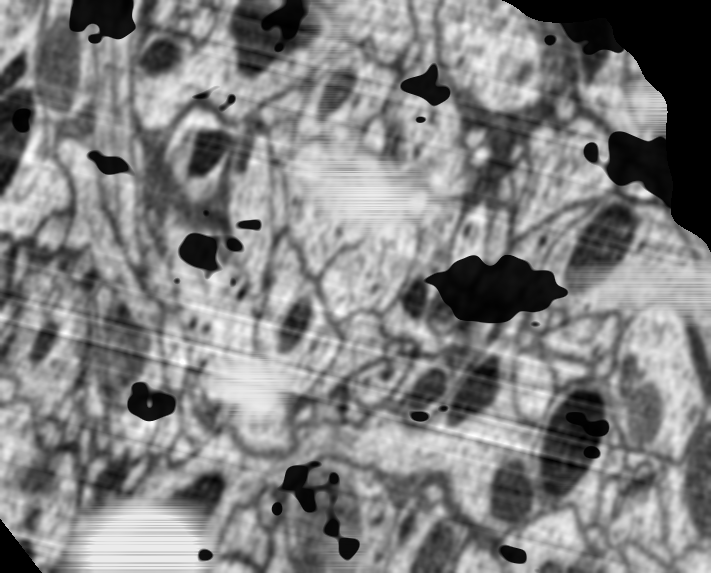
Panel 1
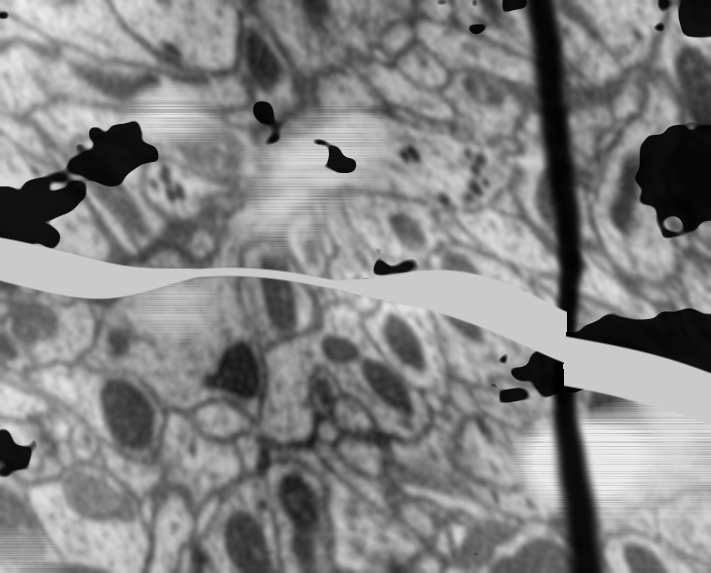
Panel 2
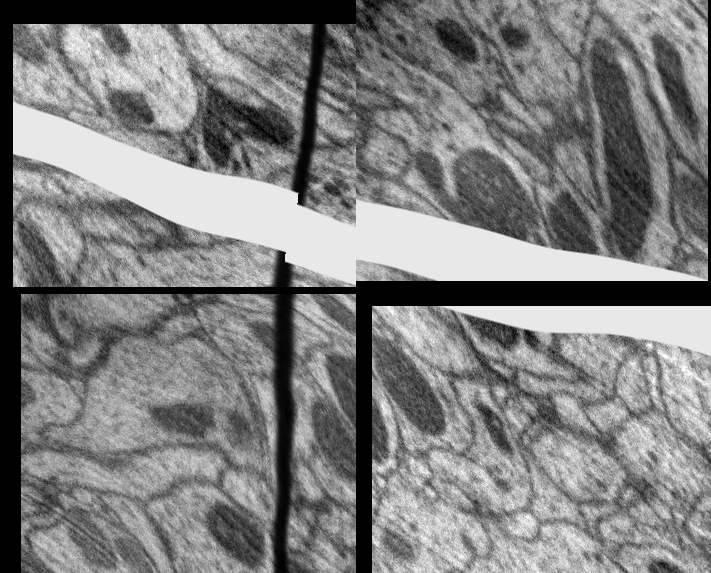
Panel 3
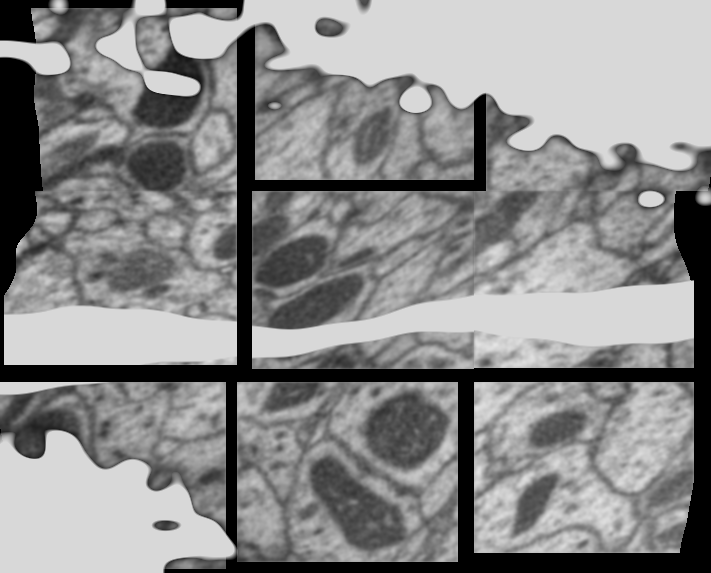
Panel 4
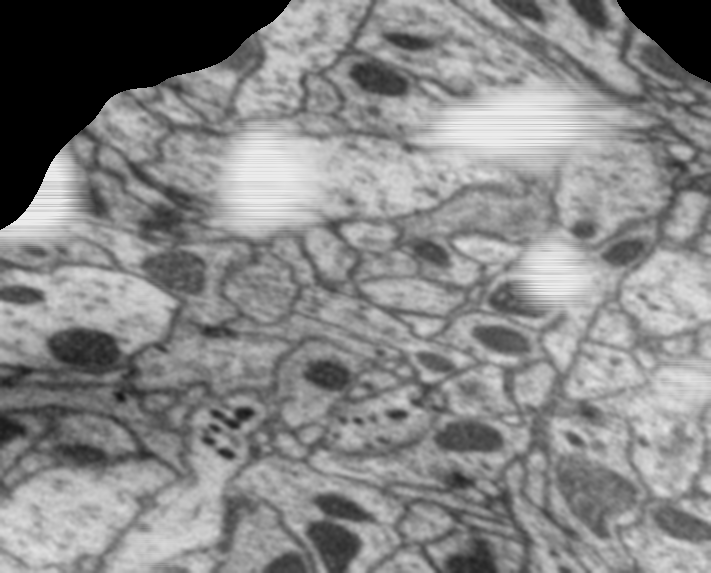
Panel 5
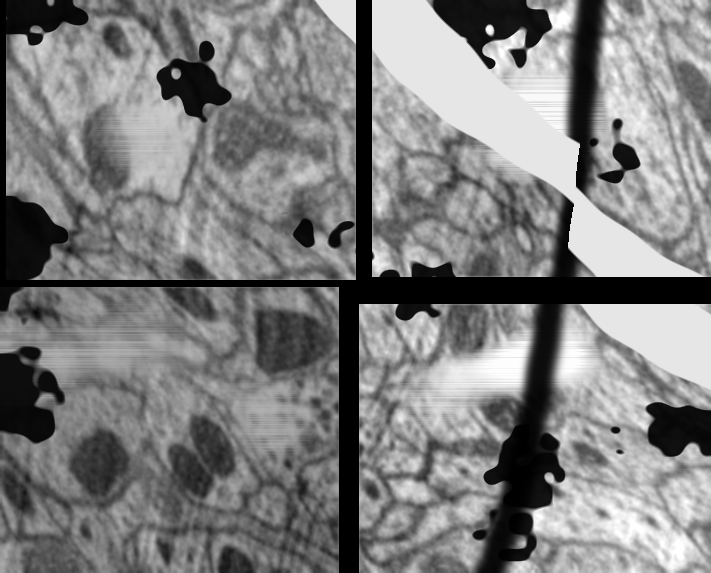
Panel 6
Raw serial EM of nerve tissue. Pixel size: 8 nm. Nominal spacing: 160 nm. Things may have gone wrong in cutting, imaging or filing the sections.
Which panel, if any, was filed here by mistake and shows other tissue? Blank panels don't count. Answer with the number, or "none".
none

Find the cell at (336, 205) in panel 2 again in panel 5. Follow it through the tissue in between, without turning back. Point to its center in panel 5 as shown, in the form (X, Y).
(298, 328)

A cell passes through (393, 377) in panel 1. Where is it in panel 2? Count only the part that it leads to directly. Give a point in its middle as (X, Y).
(302, 241)

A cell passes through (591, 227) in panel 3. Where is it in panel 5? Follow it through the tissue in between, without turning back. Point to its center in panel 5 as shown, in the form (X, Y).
(604, 187)

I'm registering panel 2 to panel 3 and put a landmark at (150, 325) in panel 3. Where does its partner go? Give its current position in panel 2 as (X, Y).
(193, 251)

